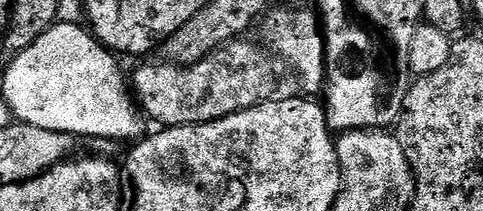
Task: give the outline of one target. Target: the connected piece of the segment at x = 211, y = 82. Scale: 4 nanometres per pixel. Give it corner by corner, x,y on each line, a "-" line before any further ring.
242,42
224,43
197,63
177,65
160,61
160,64
142,64
130,75
135,102
149,120
152,118
160,123
156,125
164,127
192,127
196,123
218,121
268,102
276,87
273,60
259,46

